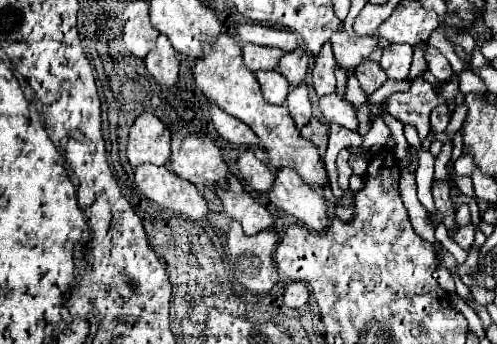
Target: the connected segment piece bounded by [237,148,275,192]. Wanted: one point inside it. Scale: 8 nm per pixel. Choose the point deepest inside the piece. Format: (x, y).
(257, 175)

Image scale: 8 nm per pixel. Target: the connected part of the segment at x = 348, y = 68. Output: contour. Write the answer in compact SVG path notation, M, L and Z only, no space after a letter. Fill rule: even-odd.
M345 26L337 28L331 36L335 60L345 74L353 74L355 66L369 60L369 54L377 48L377 36L349 36Z

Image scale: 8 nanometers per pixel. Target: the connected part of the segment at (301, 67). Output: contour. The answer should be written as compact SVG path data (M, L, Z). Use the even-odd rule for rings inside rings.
M303 48L287 52L279 60L279 66L277 66L277 70L287 78L287 82L291 86L299 86L305 80L307 68L309 68L309 58L307 58L307 54L305 54Z

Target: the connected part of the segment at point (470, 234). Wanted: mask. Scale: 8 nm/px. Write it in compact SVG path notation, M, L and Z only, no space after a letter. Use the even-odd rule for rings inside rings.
M469 224L469 226L461 226L459 228L459 234L455 236L455 242L463 248L463 250L469 250L475 242L475 226Z

